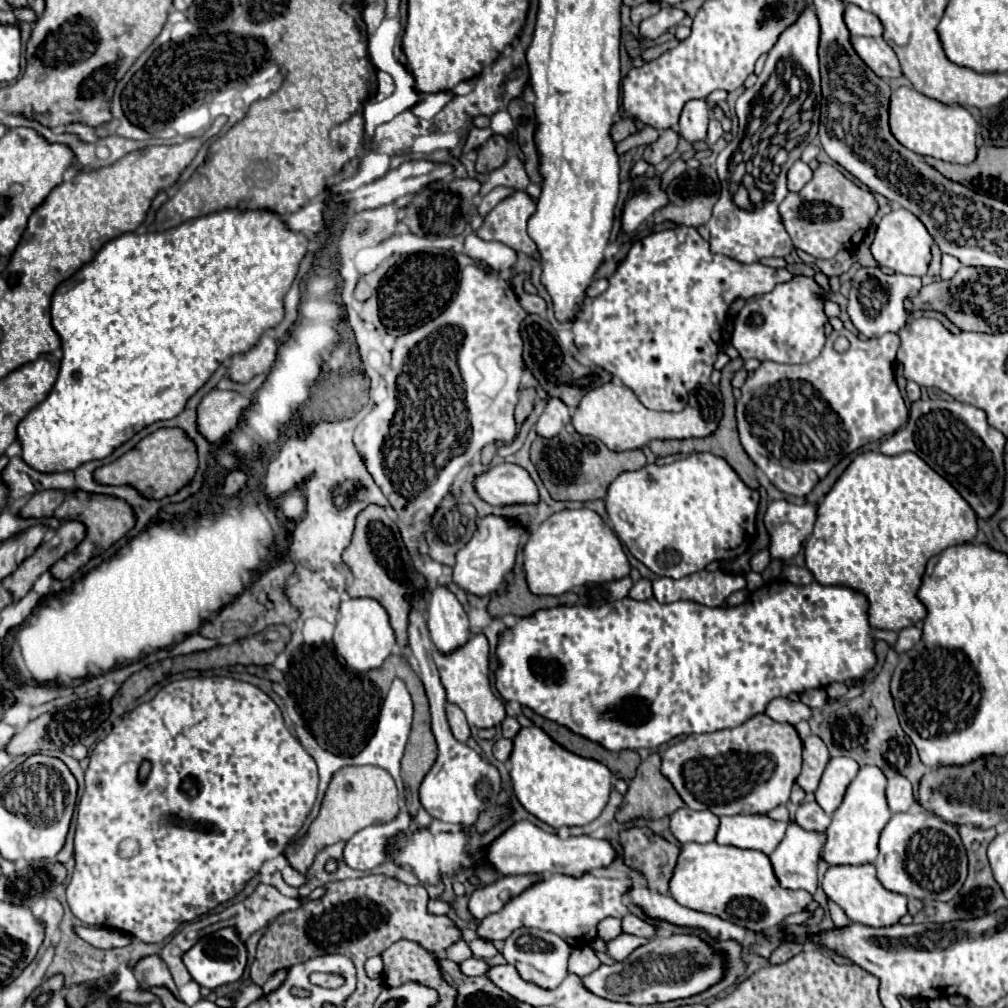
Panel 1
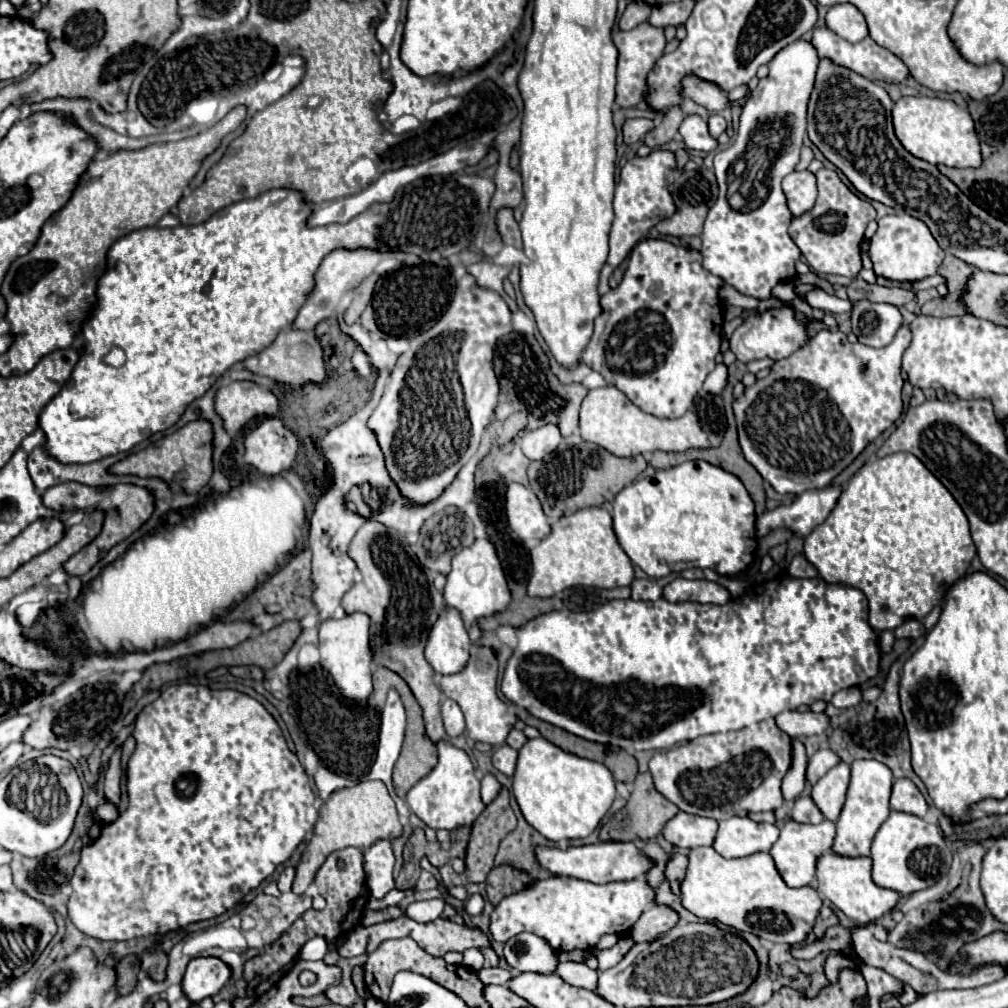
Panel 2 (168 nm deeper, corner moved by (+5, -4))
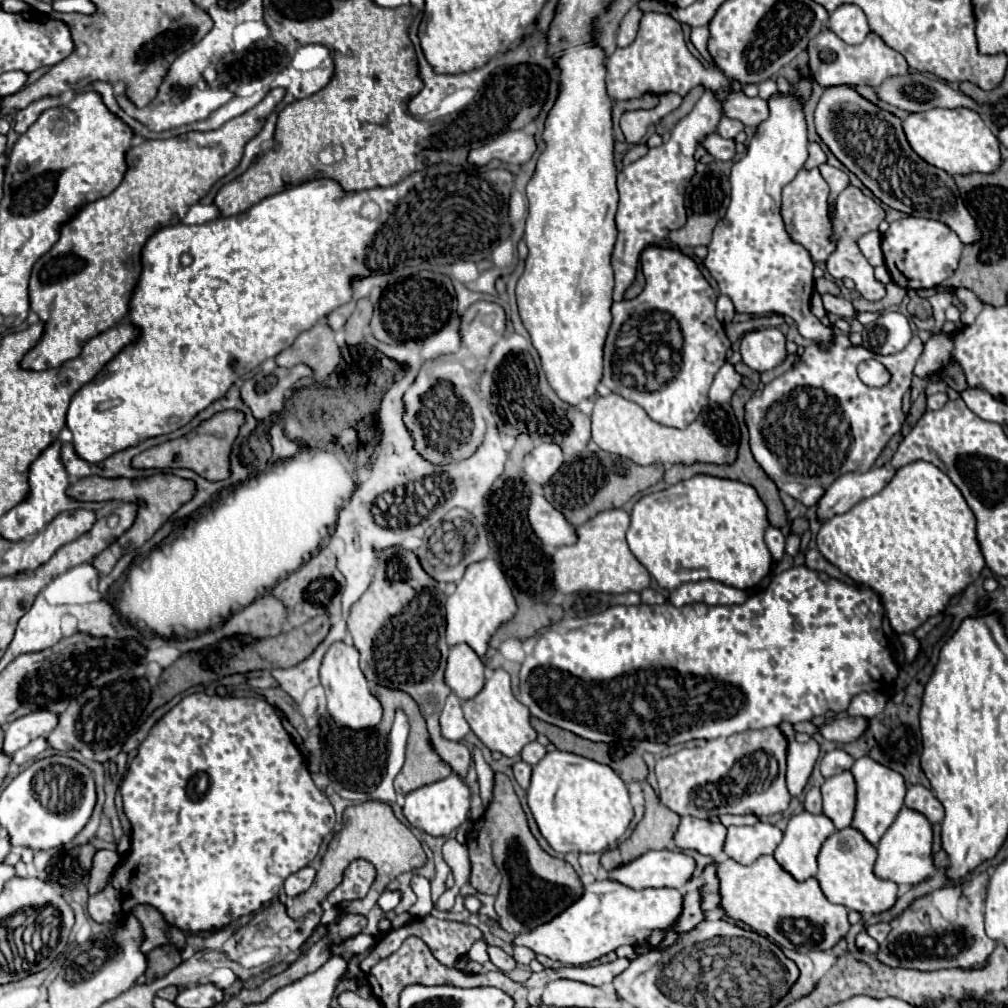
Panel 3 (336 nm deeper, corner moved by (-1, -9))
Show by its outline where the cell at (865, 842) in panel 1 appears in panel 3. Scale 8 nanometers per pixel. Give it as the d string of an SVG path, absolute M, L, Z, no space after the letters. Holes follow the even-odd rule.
M869 757L857 759L851 767L851 773L857 781L857 805L855 805L855 815L853 815L851 827L855 827L875 847L903 807L905 781L899 773L895 773L893 769L877 763Z

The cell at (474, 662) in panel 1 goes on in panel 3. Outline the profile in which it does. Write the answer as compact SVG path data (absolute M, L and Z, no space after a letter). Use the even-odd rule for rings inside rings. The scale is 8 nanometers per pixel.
M493 669L481 693L477 693L477 697L469 701L461 701L461 705L463 705L465 719L471 731L479 737L479 741L491 751L499 751L505 757L517 757L521 749L537 737L535 729L529 725L529 717L531 717L529 709L521 705L511 693L509 673L505 669Z

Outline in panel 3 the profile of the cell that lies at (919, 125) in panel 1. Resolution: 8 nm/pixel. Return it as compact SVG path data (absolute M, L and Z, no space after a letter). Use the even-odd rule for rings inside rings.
M967 107L957 109L929 109L925 113L911 113L903 121L903 131L907 135L913 151L925 159L929 165L947 171L949 175L967 175L967 173L993 173L999 163L999 143L991 133L989 125L981 115Z

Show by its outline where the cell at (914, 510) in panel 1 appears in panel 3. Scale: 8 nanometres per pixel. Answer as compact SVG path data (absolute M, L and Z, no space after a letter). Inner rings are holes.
M913 461L899 467L877 495L859 501L847 513L835 515L823 523L817 533L817 547L841 573L879 593L895 633L913 633L929 617L939 615L949 599L967 589L985 567L975 539L975 517L969 505L953 481L927 461Z

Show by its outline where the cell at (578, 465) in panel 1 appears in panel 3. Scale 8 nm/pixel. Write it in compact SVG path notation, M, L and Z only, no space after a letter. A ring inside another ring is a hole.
M605 451L589 453L575 461L567 461L553 475L553 481L543 487L545 497L565 515L571 525L583 525L587 519L595 517L601 511L623 507L635 493L655 485L663 477L661 465L637 465L631 459L617 457Z

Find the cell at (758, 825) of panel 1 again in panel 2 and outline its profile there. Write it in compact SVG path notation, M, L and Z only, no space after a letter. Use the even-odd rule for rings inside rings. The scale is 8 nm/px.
M727 818L719 822L713 848L723 858L743 858L755 852L769 852L779 838L775 824L757 824L751 818Z

